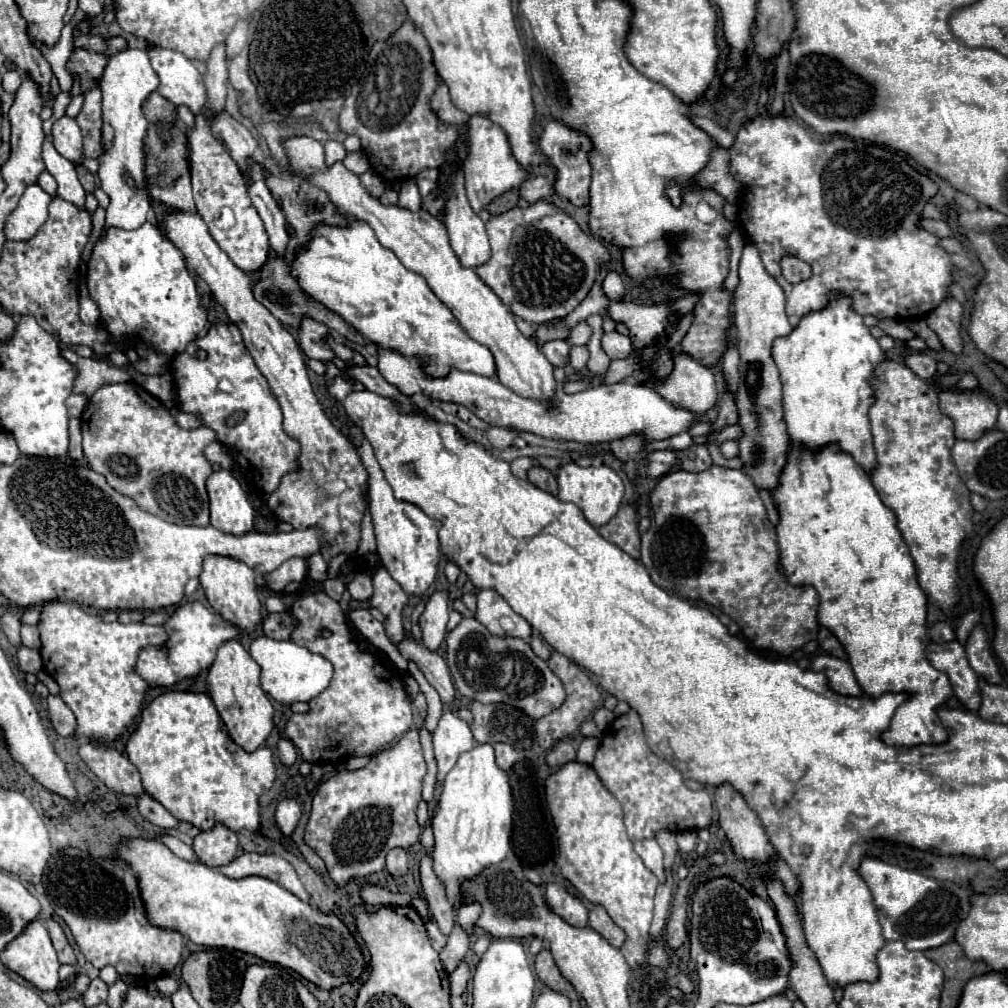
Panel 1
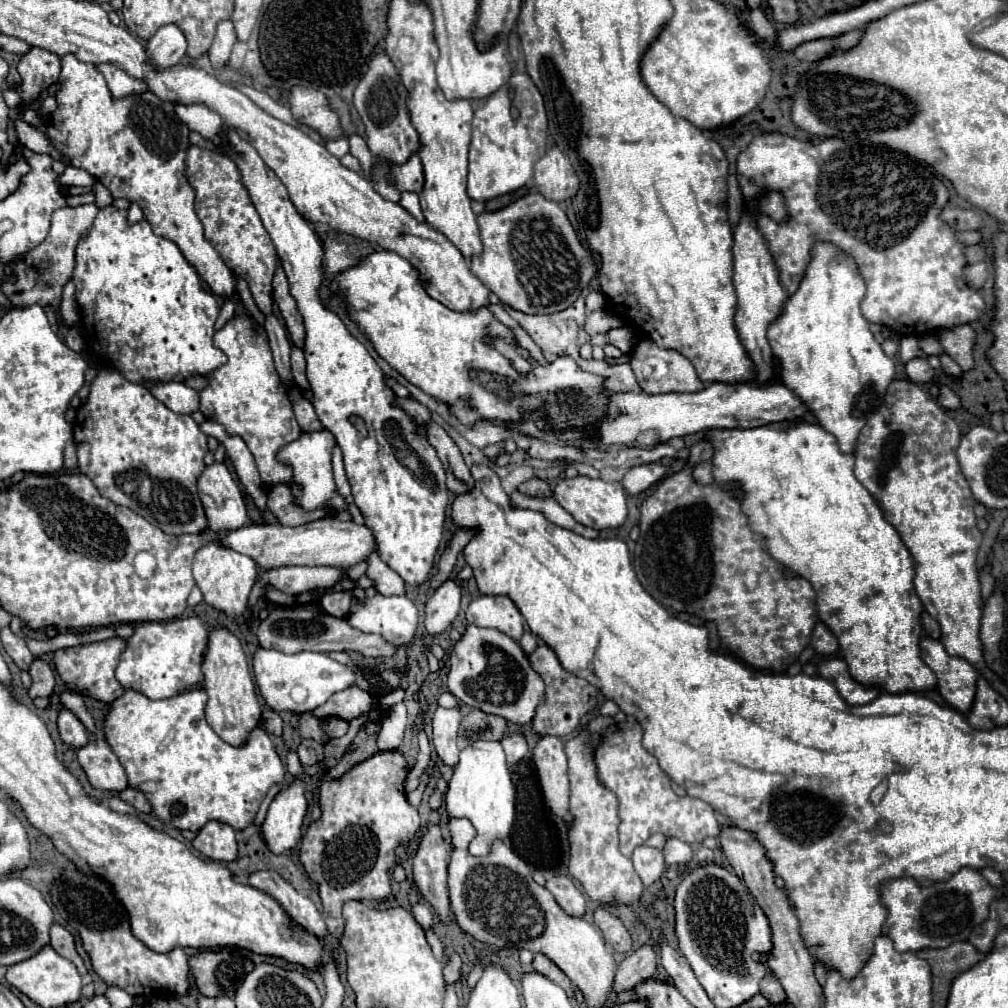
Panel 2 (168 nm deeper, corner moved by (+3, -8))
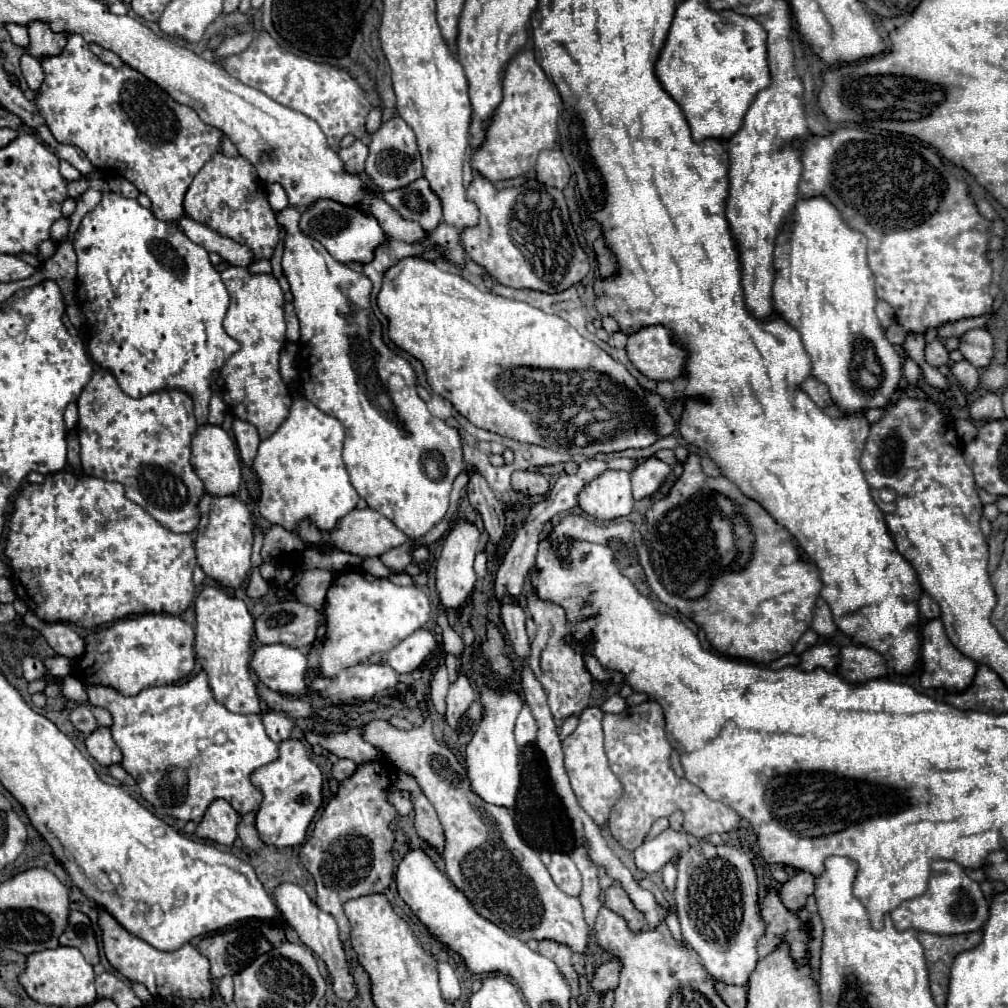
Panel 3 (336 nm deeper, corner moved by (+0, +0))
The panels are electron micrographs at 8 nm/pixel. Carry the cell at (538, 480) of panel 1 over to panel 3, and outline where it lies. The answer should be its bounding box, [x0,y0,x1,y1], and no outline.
[511,471,549,497]

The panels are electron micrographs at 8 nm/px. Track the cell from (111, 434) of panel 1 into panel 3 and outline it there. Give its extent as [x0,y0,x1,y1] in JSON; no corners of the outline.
[77,369,205,533]

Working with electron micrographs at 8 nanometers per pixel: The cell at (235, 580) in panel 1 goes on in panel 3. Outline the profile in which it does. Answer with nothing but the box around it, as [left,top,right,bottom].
[197,495,253,587]

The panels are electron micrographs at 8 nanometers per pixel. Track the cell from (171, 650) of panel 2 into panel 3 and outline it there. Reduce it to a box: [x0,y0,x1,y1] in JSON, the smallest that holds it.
[73,613,195,695]

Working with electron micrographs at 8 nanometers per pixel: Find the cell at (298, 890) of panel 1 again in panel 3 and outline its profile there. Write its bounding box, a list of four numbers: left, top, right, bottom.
[275,883,357,1001]

